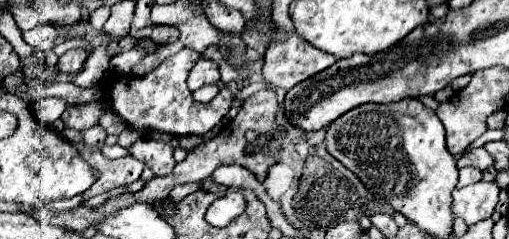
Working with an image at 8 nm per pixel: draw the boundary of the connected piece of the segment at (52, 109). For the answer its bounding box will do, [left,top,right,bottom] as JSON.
[33,97,67,125]

